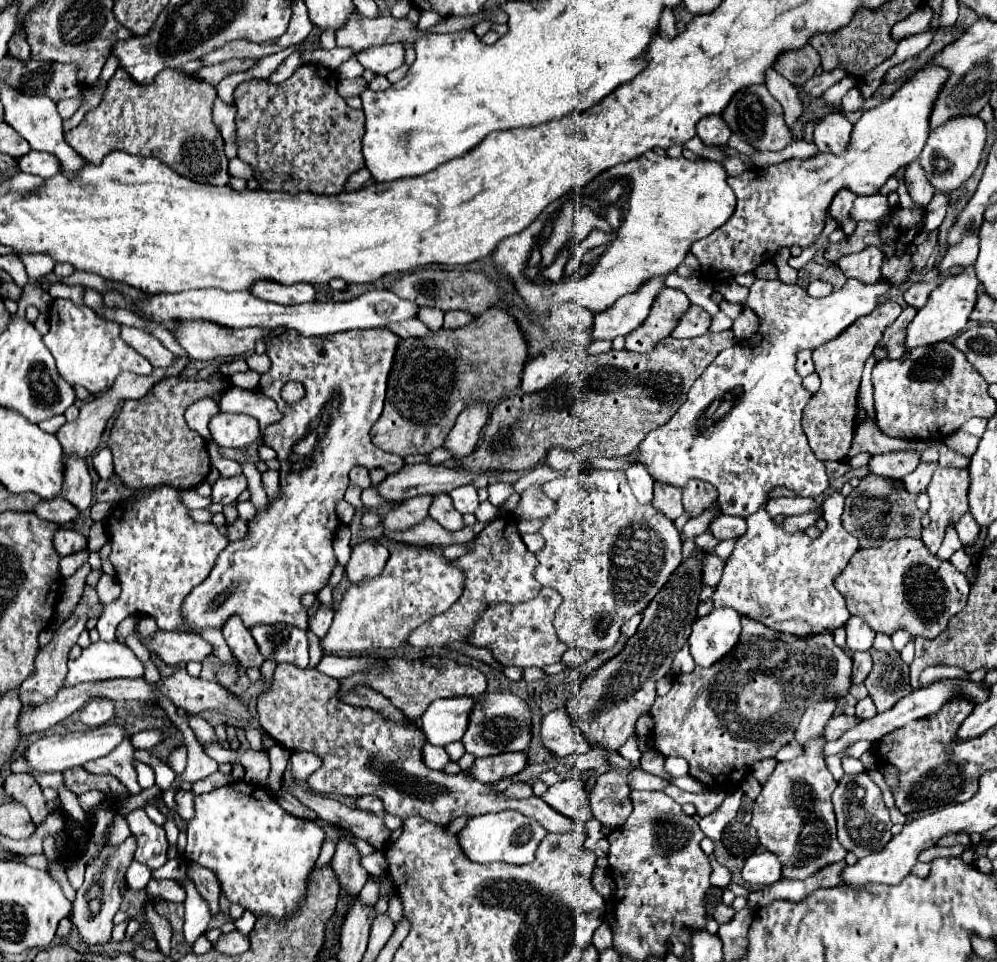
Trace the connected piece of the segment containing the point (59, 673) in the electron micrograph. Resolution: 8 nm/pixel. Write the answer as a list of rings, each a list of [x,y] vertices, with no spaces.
[[[86,586],[84,594],[82,594],[82,600],[78,602],[74,614],[62,624],[62,628],[58,632],[54,632],[54,640],[48,646],[40,648],[40,652],[36,656],[36,674],[30,676],[28,680],[24,680],[22,686],[20,686],[20,702],[22,702],[22,706],[38,706],[38,704],[44,704],[44,702],[50,702],[52,698],[56,698],[58,690],[64,684],[64,674],[68,672],[68,666],[66,666],[68,650],[76,644],[76,640],[80,636],[80,630],[84,630],[84,626],[86,626],[86,620],[92,618],[92,616],[98,618],[102,614],[102,608],[104,606],[100,604],[100,600],[96,596],[96,590]]]

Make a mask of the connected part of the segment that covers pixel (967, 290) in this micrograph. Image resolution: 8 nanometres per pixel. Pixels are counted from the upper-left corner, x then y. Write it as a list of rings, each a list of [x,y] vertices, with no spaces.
[[[968,266],[964,274],[960,276],[952,276],[946,278],[928,298],[928,302],[918,310],[918,314],[914,316],[914,320],[908,324],[908,332],[906,332],[906,352],[914,350],[918,346],[930,346],[936,344],[940,340],[952,338],[956,334],[960,334],[962,330],[966,330],[968,324],[968,314],[974,308],[976,302],[976,288],[978,288],[978,278],[974,274],[974,266]]]

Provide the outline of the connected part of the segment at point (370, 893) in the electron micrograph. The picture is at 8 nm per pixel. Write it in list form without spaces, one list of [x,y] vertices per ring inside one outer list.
[[[368,880],[368,884],[362,888],[362,892],[358,894],[358,898],[368,906],[368,902],[370,902],[370,906],[374,906],[376,902],[378,902],[378,884],[374,882],[374,880]]]

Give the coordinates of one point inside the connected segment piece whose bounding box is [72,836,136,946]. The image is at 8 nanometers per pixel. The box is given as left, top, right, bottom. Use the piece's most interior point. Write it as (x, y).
(98, 900)

